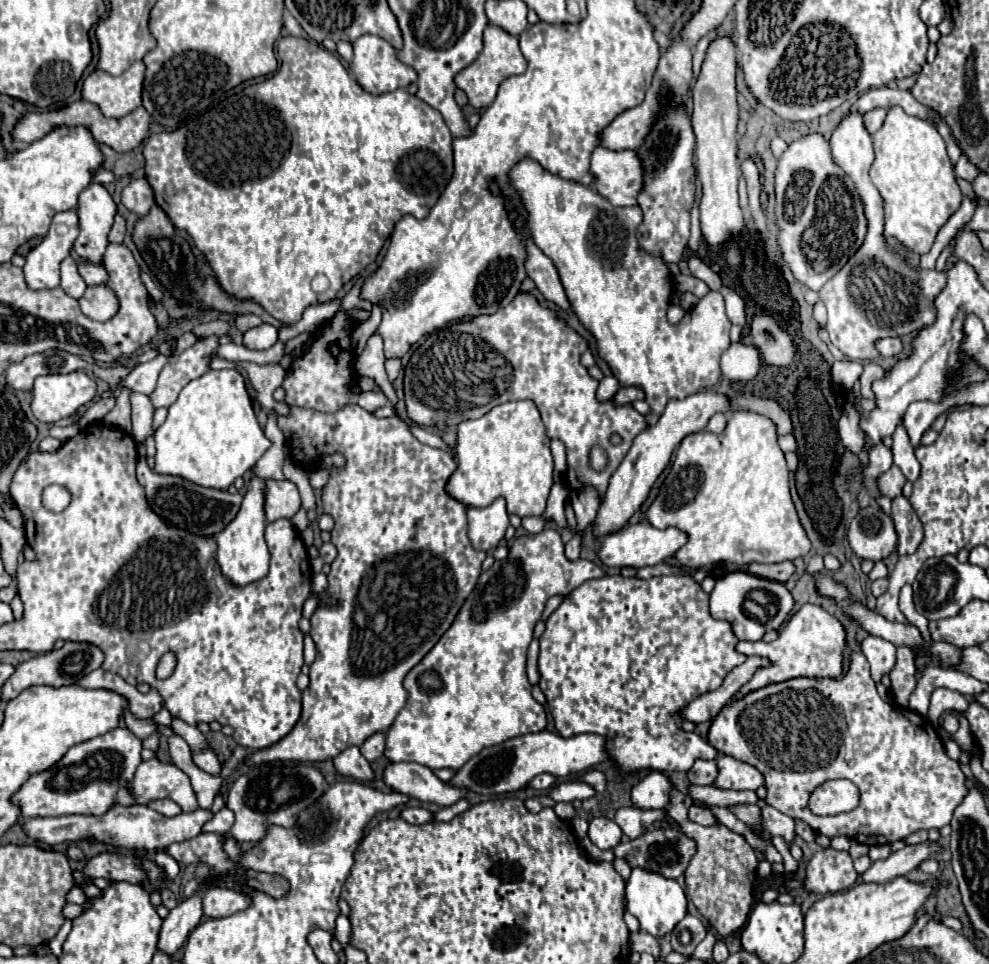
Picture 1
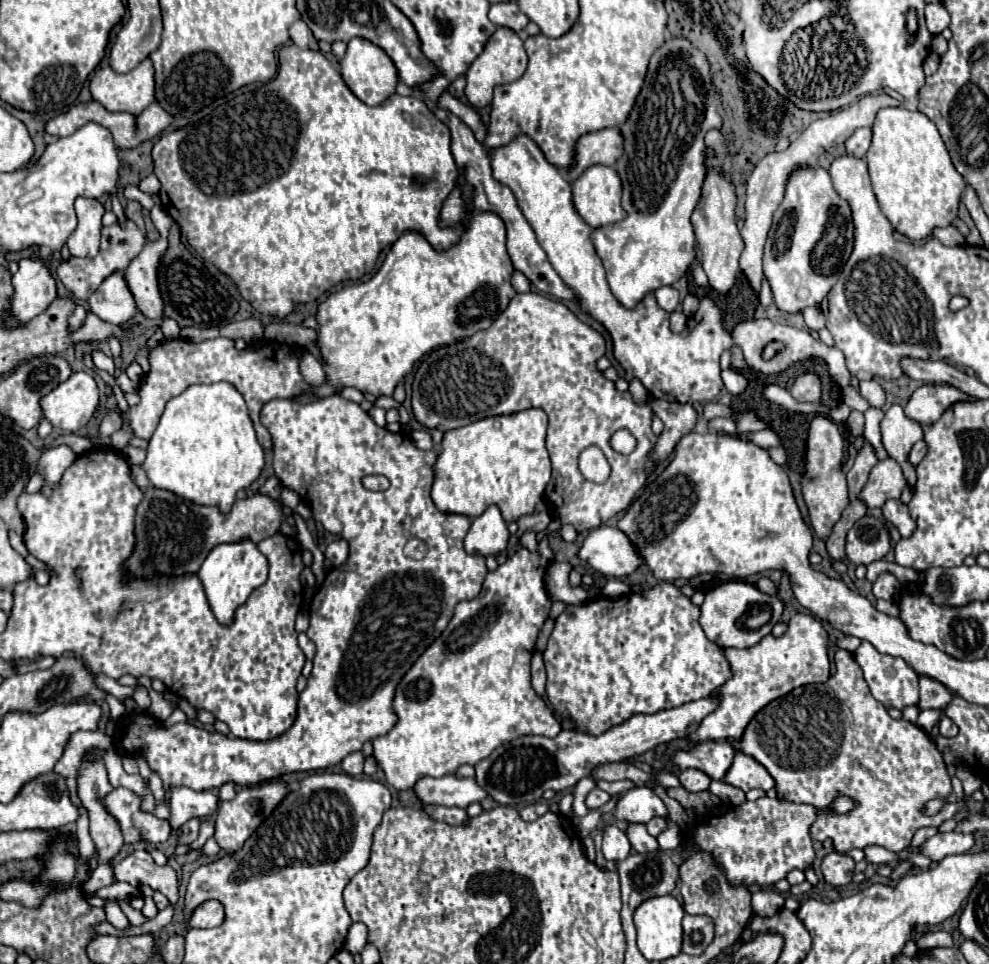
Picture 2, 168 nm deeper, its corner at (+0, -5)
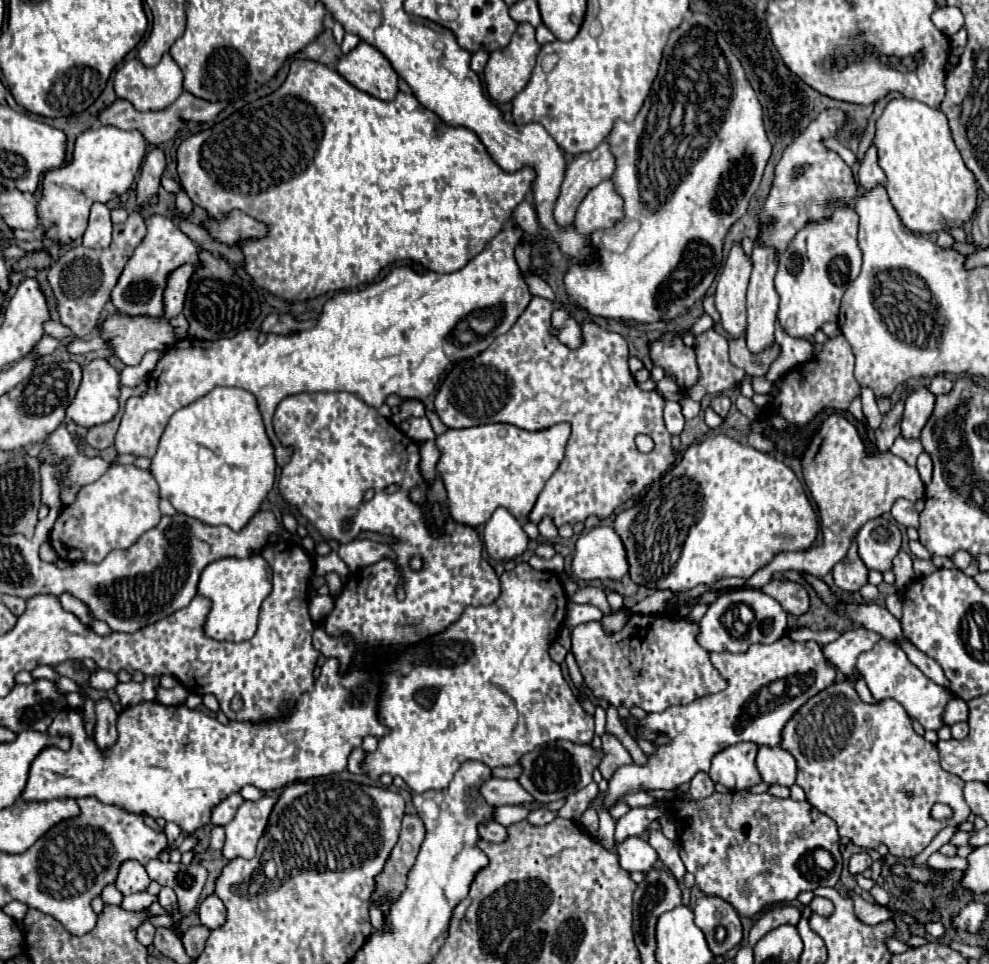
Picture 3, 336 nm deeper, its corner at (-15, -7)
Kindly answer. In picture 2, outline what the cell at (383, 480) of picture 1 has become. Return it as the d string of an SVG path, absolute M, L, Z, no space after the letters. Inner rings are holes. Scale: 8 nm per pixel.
M340 395L306 405L292 403L290 399L274 399L264 405L260 419L272 435L274 471L282 485L302 495L308 501L314 519L320 521L326 531L348 541L350 553L344 565L326 573L324 583L312 599L310 627L306 635L316 645L314 669L308 677L306 689L300 693L296 721L284 735L262 743L208 733L190 723L176 723L170 729L164 729L146 713L130 713L118 723L118 751L136 755L146 747L148 765L162 777L166 797L168 789L174 785L186 785L202 791L220 787L228 781L252 785L294 771L326 769L340 763L346 755L360 751L366 741L386 735L396 725L392 701L400 679L448 627L456 605L464 599L474 599L480 593L482 581L488 573L484 555L466 555L464 551L464 537L470 529L470 519L466 515L442 513L430 497L434 463L438 457L434 449L422 451L410 437L404 437L404 433L392 433L378 427L358 403L346 401ZM366 475L384 475L390 481L388 491L368 491L362 485ZM412 537L418 537L428 545L428 553L422 561L408 559L402 553L406 541Z

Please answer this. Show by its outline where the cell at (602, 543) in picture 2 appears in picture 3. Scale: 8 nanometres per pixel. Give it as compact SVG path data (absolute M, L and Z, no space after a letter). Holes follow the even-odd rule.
M597 525L587 533L581 533L575 551L573 551L573 561L571 561L571 573L561 573L561 585L565 589L567 597L573 597L577 591L577 581L603 581L603 579L621 579L629 571L627 559L625 559L625 547L615 533L613 527L609 525Z

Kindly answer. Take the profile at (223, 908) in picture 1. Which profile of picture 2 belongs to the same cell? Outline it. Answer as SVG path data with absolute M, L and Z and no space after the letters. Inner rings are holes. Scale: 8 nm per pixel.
M212 899L212 901L204 901L194 909L188 925L208 929L208 927L218 927L222 921L224 921L224 905Z

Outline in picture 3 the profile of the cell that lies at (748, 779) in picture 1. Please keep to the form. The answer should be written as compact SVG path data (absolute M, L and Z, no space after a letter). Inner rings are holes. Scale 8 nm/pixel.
M761 747L757 753L757 769L767 785L791 787L795 783L797 763L783 747Z

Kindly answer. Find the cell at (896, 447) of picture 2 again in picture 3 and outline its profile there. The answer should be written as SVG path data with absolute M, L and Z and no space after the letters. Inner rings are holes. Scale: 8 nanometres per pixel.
M927 387L915 389L907 401L905 401L905 413L903 413L903 437L919 437L923 425L931 417L935 407L935 395Z

